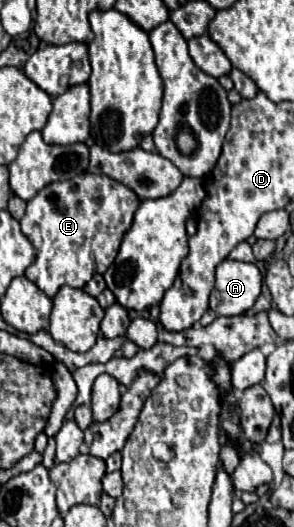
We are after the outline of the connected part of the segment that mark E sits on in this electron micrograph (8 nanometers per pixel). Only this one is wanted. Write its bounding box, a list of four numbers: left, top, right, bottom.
[19,173,139,299]

